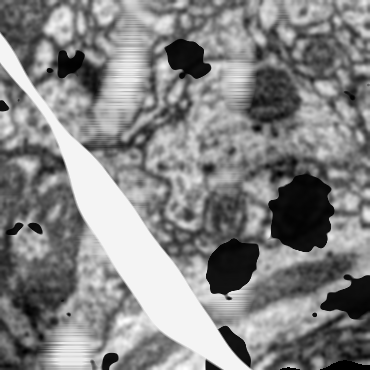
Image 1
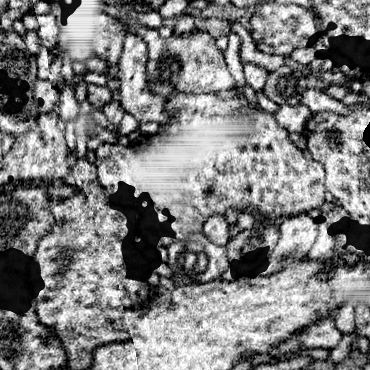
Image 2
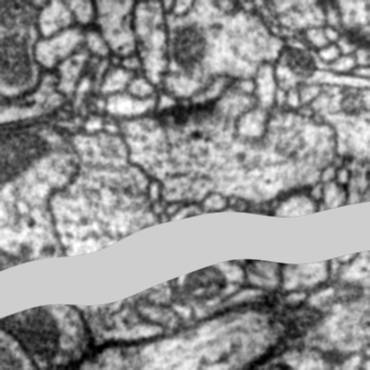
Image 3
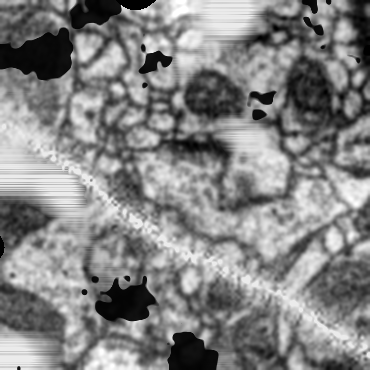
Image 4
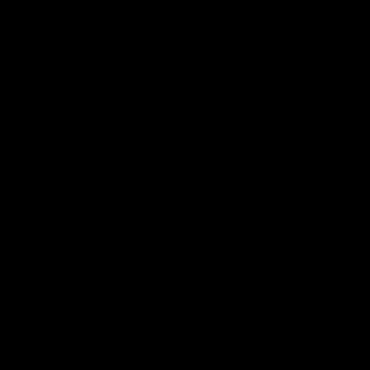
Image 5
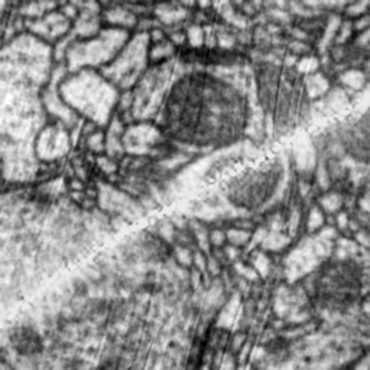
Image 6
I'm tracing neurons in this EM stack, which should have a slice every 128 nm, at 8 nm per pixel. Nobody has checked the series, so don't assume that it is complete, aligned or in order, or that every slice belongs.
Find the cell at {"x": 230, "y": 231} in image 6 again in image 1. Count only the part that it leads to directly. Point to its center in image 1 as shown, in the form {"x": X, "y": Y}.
{"x": 262, "y": 188}

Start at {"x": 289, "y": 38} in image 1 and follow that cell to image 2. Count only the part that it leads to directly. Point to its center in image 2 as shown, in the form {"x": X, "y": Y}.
{"x": 256, "y": 76}

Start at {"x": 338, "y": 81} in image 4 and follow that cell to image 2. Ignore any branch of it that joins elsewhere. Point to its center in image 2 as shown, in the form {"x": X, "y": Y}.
{"x": 305, "y": 56}

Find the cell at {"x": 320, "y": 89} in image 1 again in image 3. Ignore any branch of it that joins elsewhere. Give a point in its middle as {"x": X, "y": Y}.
{"x": 309, "y": 94}

